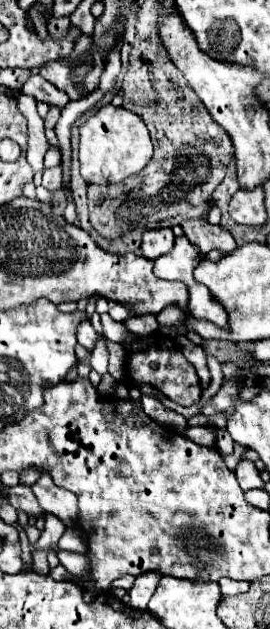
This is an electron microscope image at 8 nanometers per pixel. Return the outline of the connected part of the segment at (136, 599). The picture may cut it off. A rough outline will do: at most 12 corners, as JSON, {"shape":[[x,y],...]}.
{"shape":[[156,572],[138,576],[128,590],[130,608],[146,610],[160,578]]}

